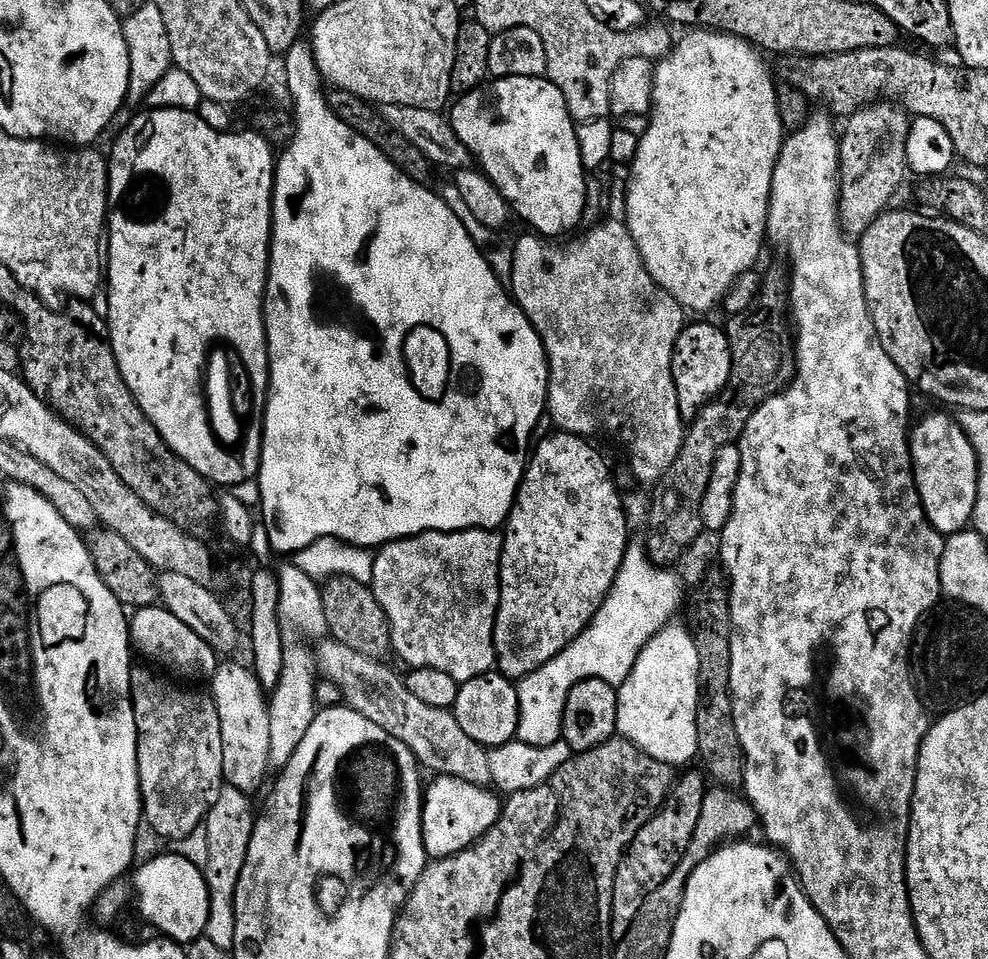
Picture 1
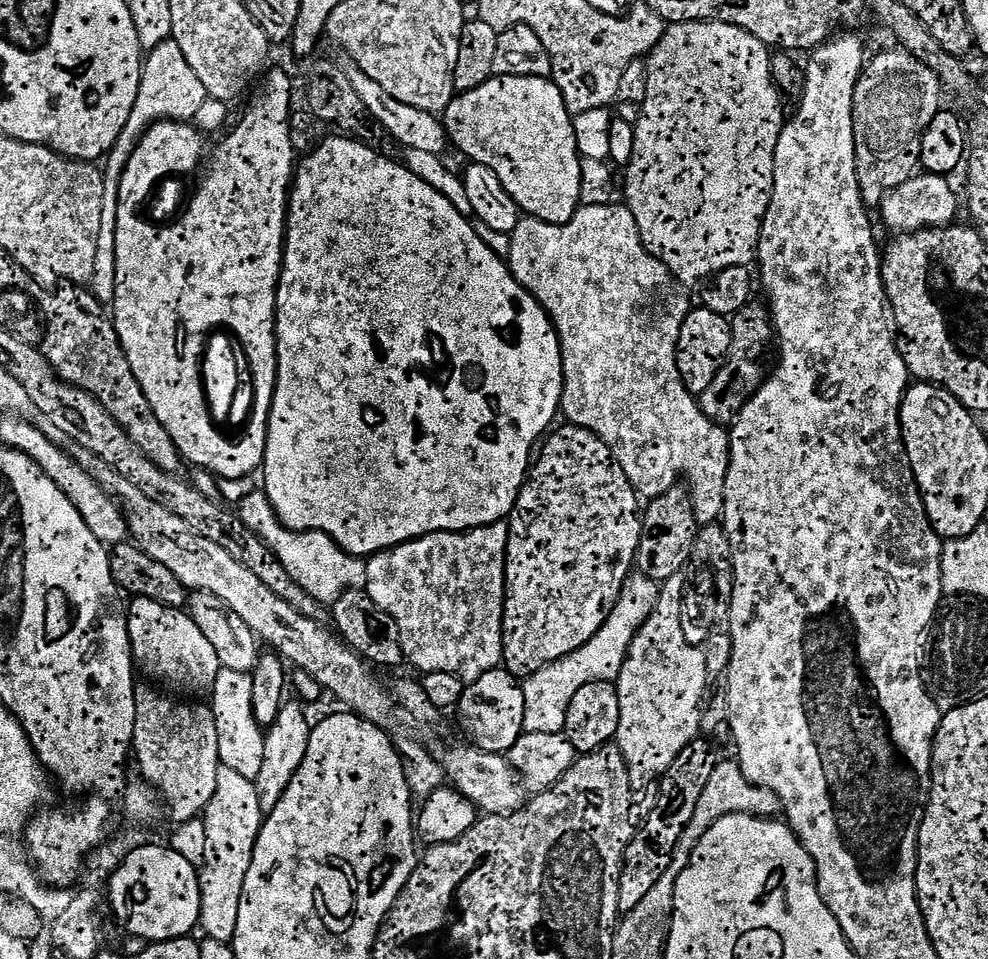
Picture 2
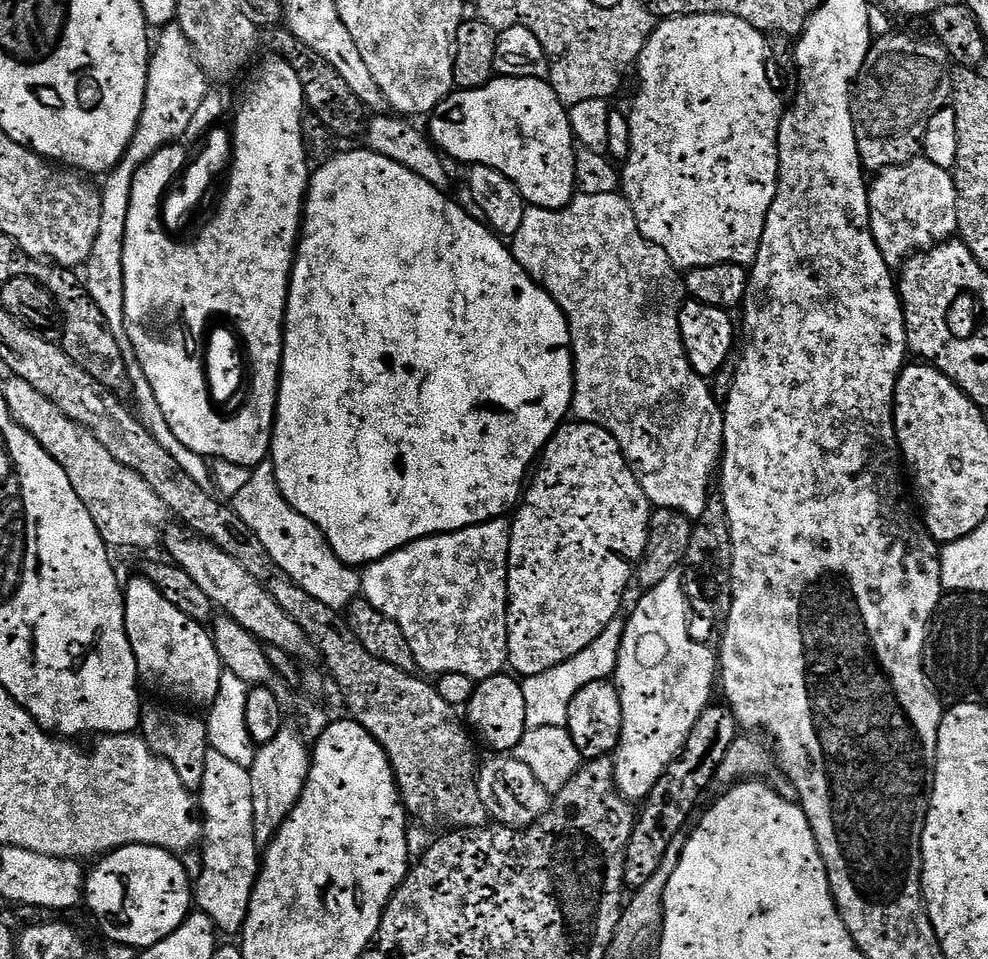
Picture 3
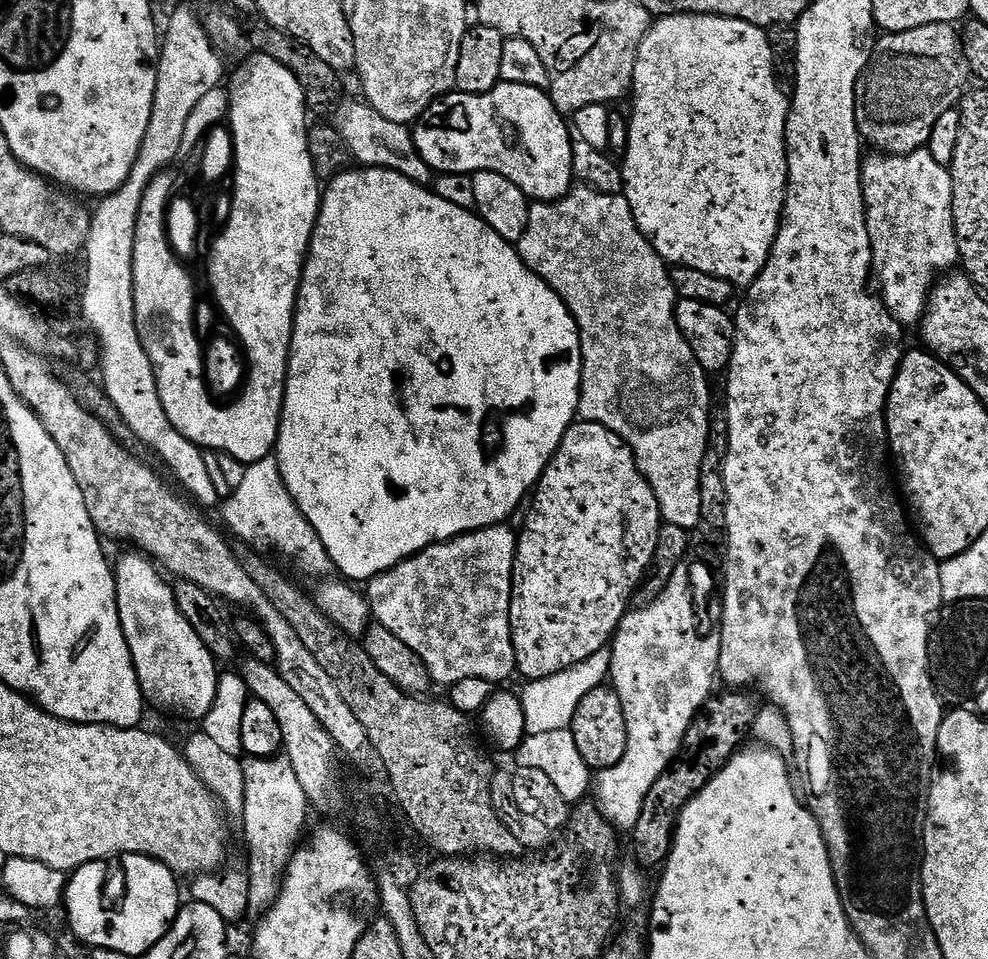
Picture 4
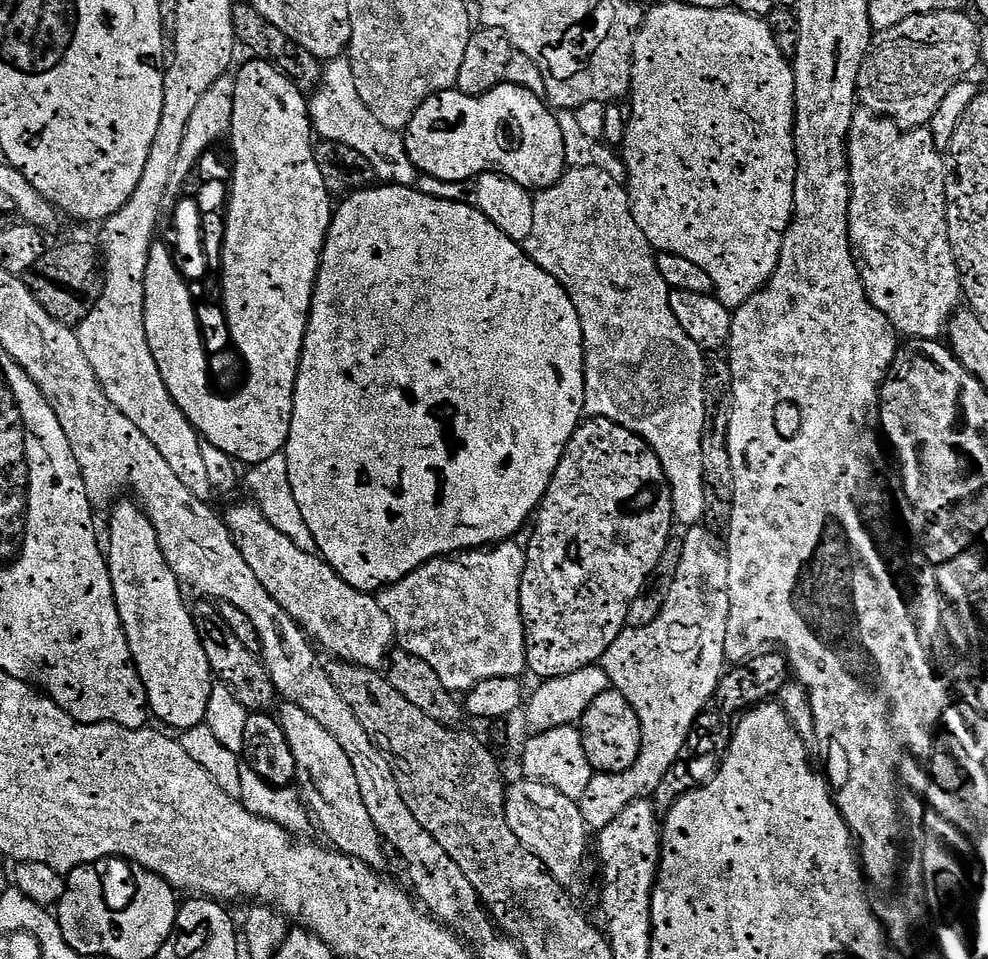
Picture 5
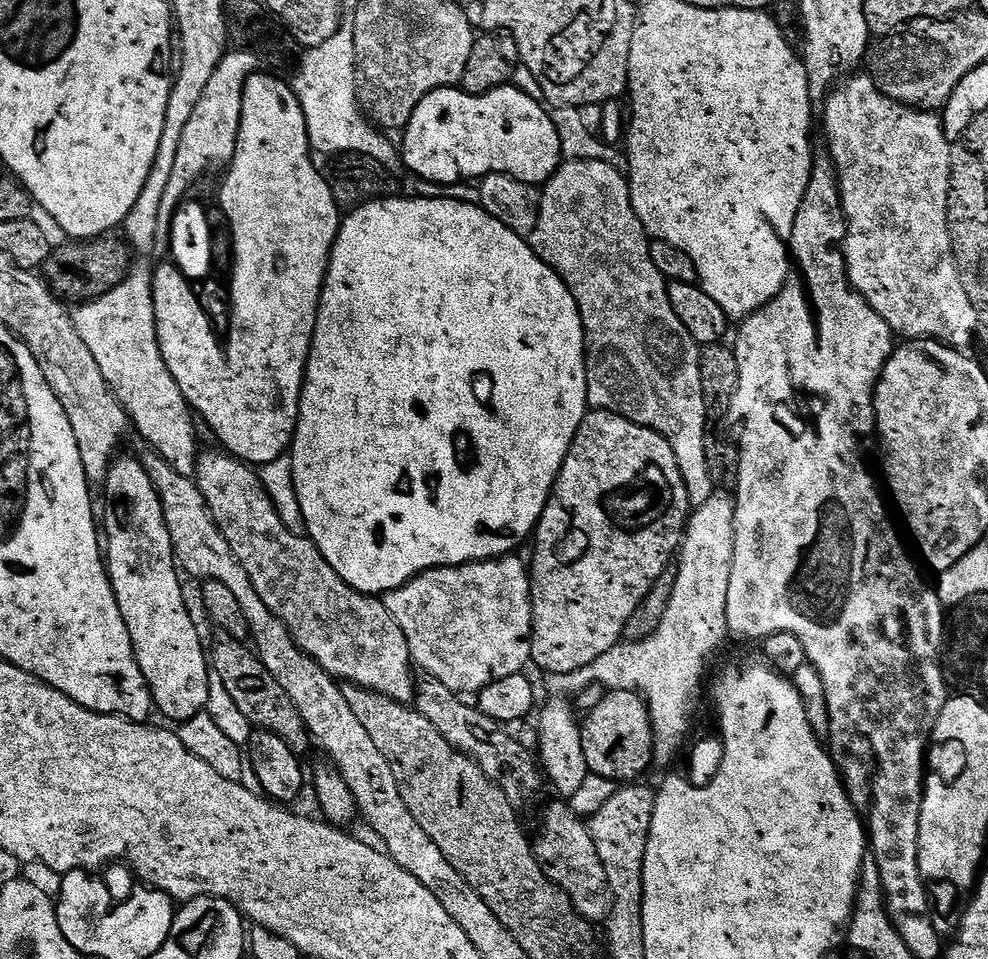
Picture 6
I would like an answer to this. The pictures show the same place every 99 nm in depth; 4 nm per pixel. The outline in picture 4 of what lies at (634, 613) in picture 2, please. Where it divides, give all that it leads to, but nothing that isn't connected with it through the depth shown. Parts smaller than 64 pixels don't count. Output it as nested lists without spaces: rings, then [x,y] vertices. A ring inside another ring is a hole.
[[[607,647],[598,650],[594,654],[590,654],[590,658],[586,658],[582,662],[578,662],[574,666],[570,666],[566,670],[562,670],[553,676],[547,676],[541,680],[529,680],[523,686],[524,692],[519,693],[522,702],[522,714],[526,714],[526,730],[528,735],[534,734],[550,734],[550,730],[562,730],[563,728],[571,729],[574,722],[574,714],[578,710],[578,706],[582,702],[582,698],[586,698],[586,694],[590,694],[590,690],[601,687],[609,679],[612,671],[612,654]]]

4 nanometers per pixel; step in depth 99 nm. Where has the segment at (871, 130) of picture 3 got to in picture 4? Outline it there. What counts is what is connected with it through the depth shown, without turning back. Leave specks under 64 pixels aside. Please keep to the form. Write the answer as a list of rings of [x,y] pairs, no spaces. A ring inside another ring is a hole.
[[[950,24],[893,32],[881,37],[875,41],[872,56],[856,83],[856,124],[861,137],[880,148],[876,150],[906,156],[927,145],[934,122],[938,122],[952,99],[955,101],[961,95],[964,79],[970,76],[964,41]]]

